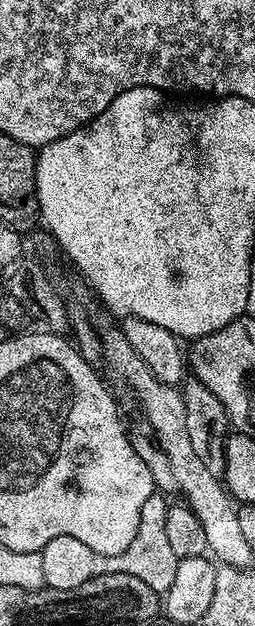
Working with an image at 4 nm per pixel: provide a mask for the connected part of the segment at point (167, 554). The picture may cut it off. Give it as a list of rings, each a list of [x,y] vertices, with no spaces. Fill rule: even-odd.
[[[153,491],[150,499],[142,503],[138,531],[130,542],[130,547],[126,547],[122,555],[102,555],[70,535],[58,535],[58,539],[50,539],[50,543],[46,543],[46,547],[40,550],[45,586],[49,589],[70,591],[74,587],[82,587],[82,583],[90,579],[98,579],[98,575],[125,573],[134,575],[134,579],[142,579],[142,583],[146,583],[146,587],[150,587],[155,593],[168,593],[170,583],[174,583],[174,571],[178,571],[180,558],[174,555],[167,540],[166,511],[170,501],[164,497],[167,496],[163,492]]]

